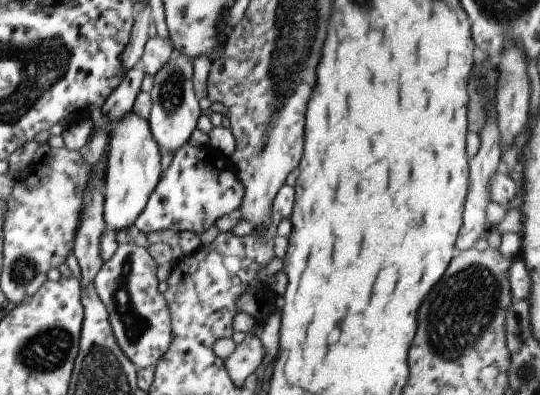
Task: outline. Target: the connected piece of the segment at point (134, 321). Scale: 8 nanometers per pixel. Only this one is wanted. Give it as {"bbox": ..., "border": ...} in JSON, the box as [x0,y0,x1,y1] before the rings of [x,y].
{"bbox":[94,241,172,370],"border":[[[132,241],[117,247],[112,257],[107,262],[103,262],[94,280],[97,294],[108,310],[110,325],[118,345],[138,370],[155,366],[172,341],[171,315],[165,297],[158,292],[157,267],[148,249]]]}

